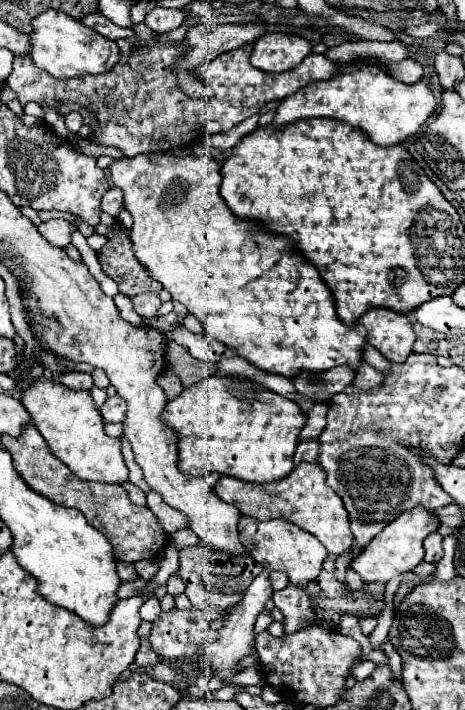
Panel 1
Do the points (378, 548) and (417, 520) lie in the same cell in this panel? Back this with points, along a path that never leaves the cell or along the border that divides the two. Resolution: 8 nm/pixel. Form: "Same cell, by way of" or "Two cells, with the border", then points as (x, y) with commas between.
Same cell, by way of (403, 531)

